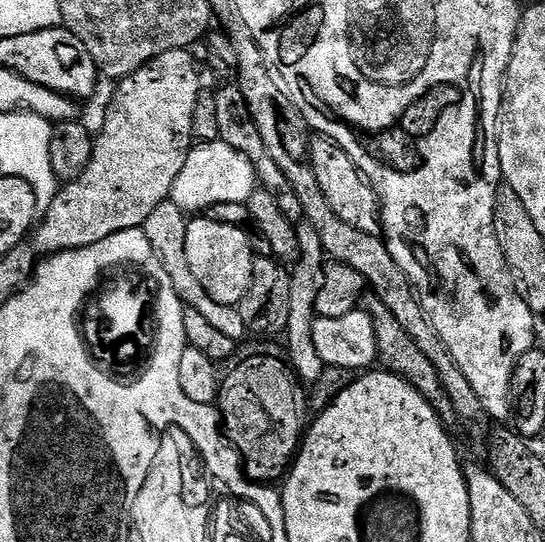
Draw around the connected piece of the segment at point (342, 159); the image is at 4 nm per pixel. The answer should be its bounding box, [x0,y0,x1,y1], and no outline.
[308,133,382,236]

